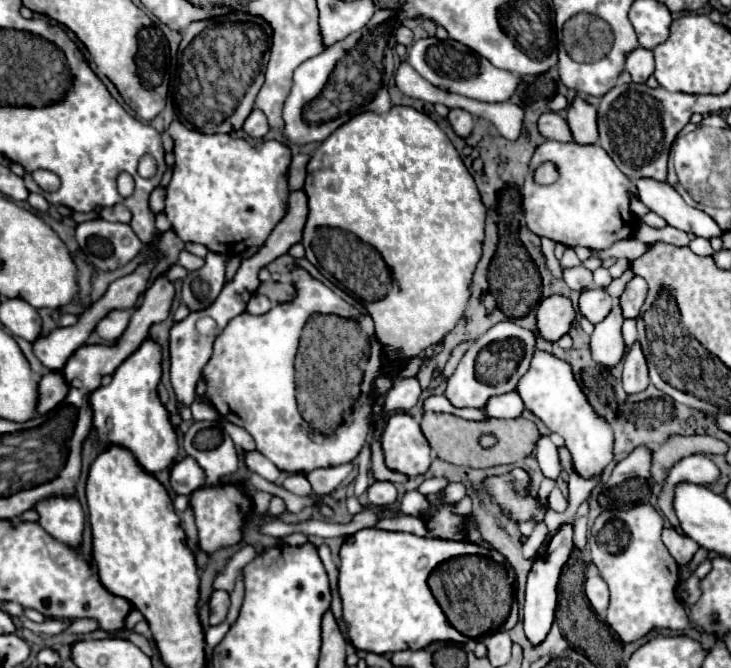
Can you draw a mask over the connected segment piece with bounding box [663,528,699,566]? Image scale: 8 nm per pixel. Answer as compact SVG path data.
M669 528L663 530L663 542L669 548L671 556L677 560L677 564L681 566L685 566L693 558L693 554L699 550L697 546L689 546L689 538L679 536L675 530L669 530Z

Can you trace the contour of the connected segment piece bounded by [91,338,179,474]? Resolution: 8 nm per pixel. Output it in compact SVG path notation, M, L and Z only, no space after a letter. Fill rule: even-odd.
M145 338L143 344L113 372L109 386L101 386L91 394L93 426L105 444L117 444L129 448L139 464L155 474L169 468L179 454L179 442L175 426L171 424L167 408L161 404L157 386L161 380L163 350L153 338Z

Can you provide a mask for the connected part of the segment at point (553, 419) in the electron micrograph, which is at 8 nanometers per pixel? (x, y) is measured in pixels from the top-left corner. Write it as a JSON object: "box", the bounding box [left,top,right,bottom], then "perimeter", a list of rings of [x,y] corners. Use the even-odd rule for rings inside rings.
{"box":[517,352,613,478],"perimeter":[[[535,352],[535,360],[531,360],[531,368],[519,382],[517,392],[529,412],[537,414],[551,432],[565,438],[565,446],[573,458],[573,468],[579,476],[591,478],[607,468],[607,464],[613,460],[613,430],[609,422],[589,404],[569,362],[547,352]]]}

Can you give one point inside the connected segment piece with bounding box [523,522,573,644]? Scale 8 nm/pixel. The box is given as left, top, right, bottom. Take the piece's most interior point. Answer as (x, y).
(541, 597)

